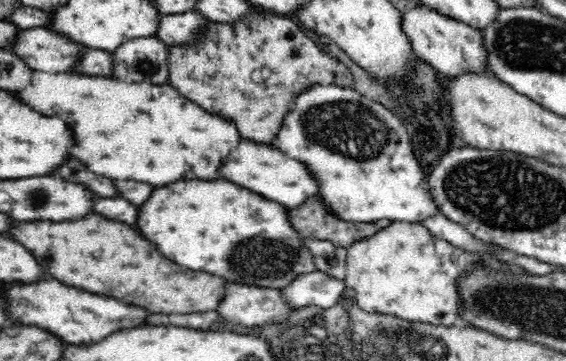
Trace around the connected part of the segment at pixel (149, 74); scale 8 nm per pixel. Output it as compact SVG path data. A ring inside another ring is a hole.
M158 37L130 39L114 53L114 79L124 83L168 85L170 45Z

